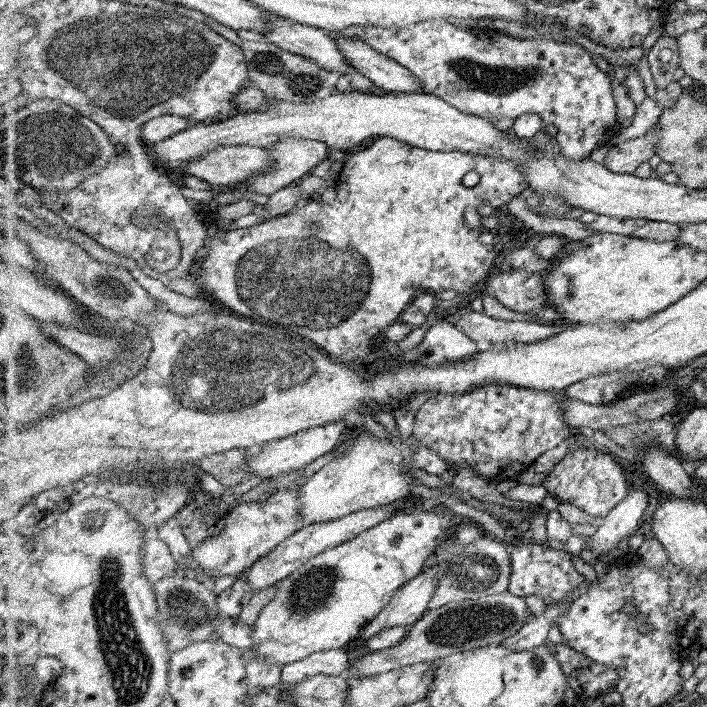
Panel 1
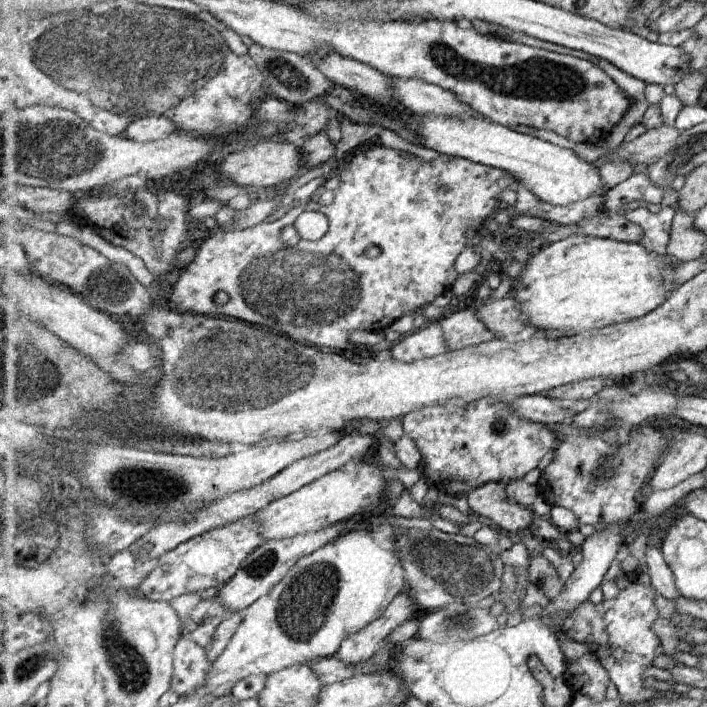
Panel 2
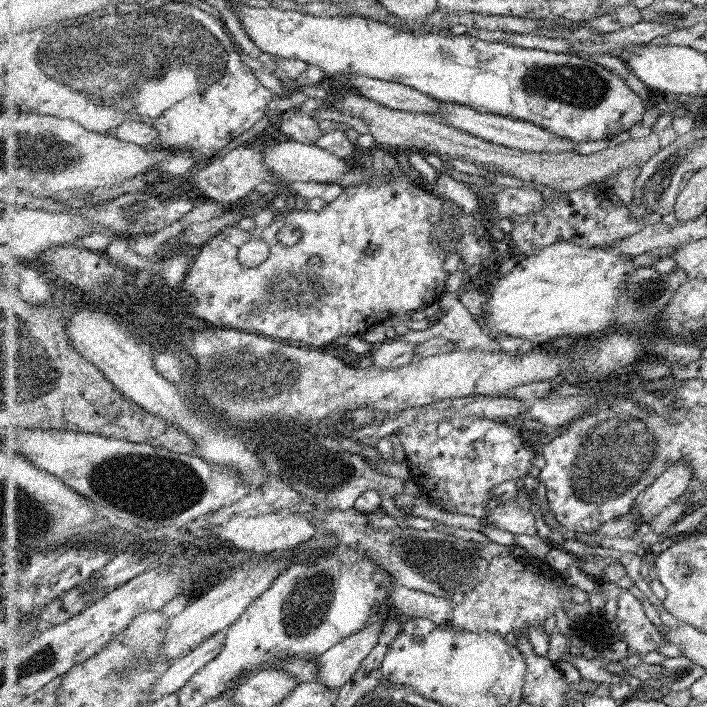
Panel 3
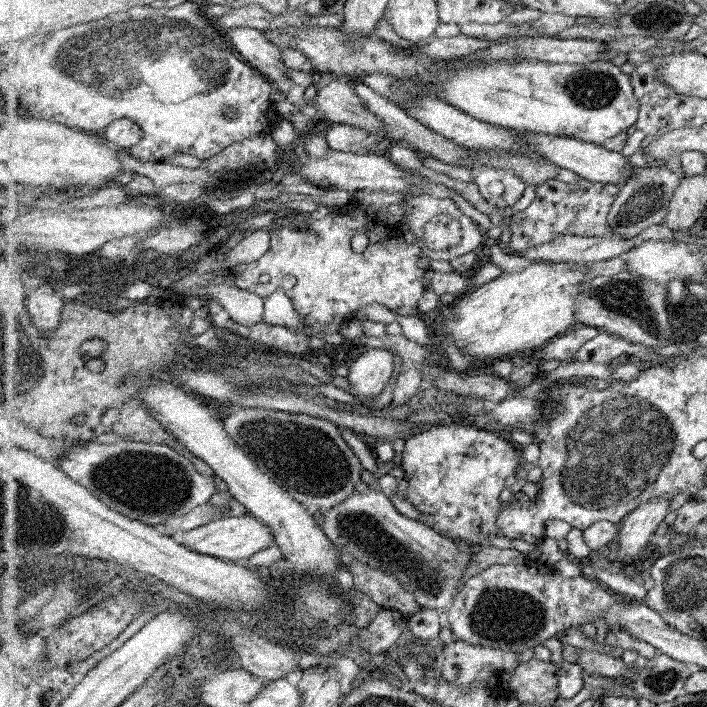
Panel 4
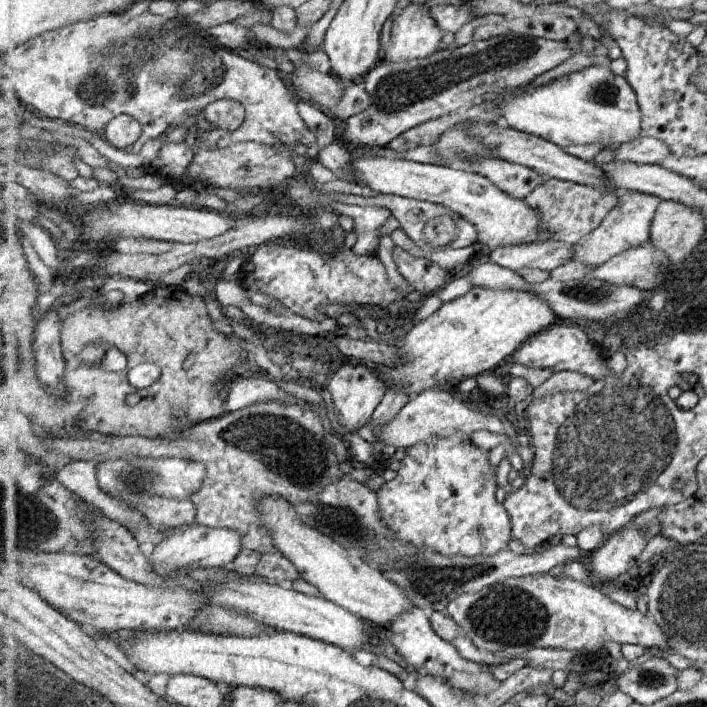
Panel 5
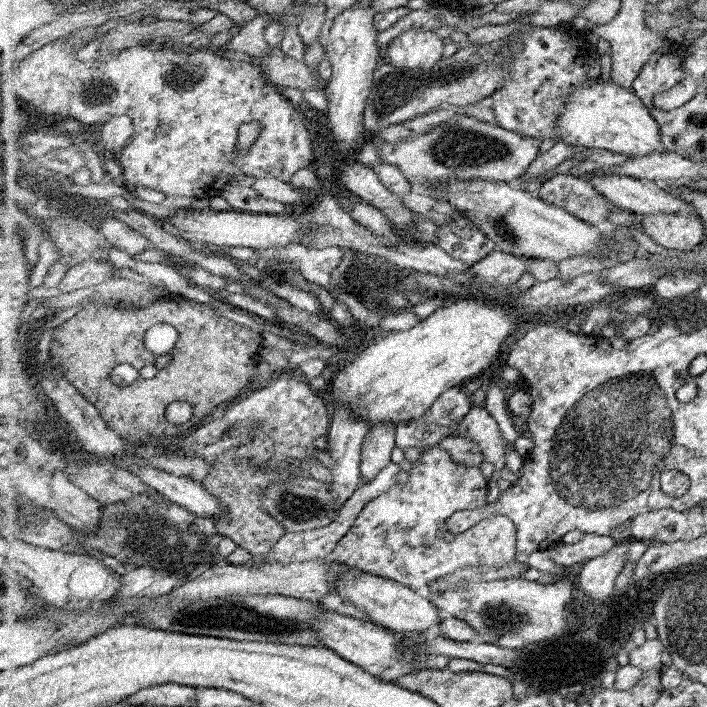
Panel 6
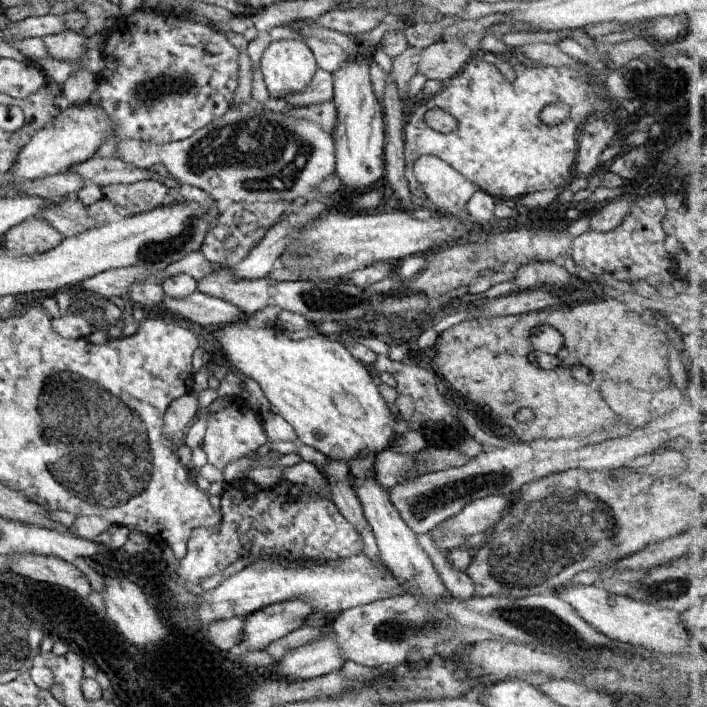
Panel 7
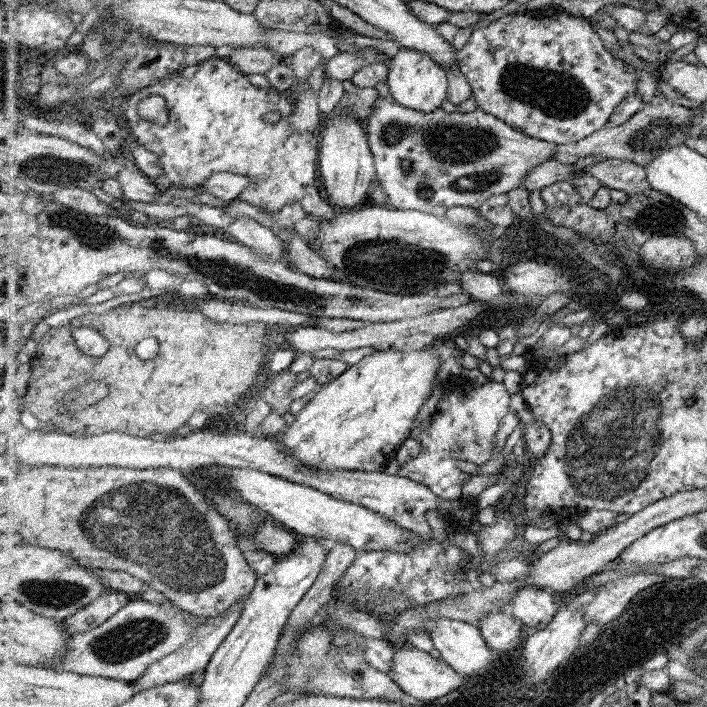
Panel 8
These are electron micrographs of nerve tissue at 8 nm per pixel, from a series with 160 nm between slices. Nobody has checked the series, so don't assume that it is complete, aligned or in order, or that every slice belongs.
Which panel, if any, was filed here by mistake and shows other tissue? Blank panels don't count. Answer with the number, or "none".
none

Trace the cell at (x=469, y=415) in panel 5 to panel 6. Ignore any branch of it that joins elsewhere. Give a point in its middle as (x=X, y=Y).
(x=447, y=413)

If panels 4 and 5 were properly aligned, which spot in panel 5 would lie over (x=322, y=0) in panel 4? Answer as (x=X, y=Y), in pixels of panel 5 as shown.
(x=322, y=0)

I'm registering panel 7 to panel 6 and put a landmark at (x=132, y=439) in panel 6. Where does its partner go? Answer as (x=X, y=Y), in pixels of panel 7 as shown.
(x=574, y=439)

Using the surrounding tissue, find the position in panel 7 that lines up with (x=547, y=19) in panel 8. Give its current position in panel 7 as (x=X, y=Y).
(x=159, y=19)

